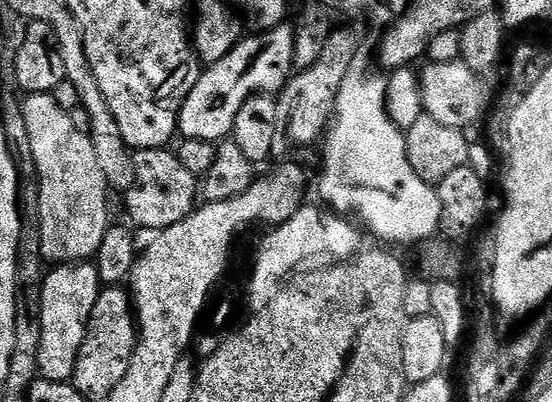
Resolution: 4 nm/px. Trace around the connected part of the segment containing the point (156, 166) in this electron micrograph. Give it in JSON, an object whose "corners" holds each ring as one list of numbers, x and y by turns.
{"corners":[[167,147,141,149,134,154,133,160,132,183,125,192,125,198,127,198,127,213,132,221,130,224,136,230,168,229,173,227,173,223,181,223,181,219,195,212,197,198,201,193,201,181,193,175,193,171,187,170,185,163,181,163,178,152]]}

